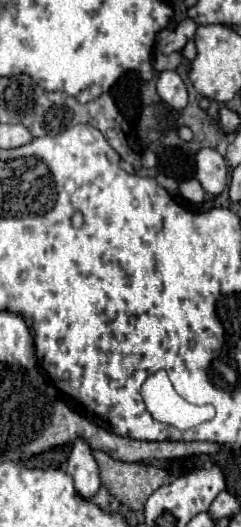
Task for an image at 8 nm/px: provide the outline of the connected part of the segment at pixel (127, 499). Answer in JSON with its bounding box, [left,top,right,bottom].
[94,450,168,510]

